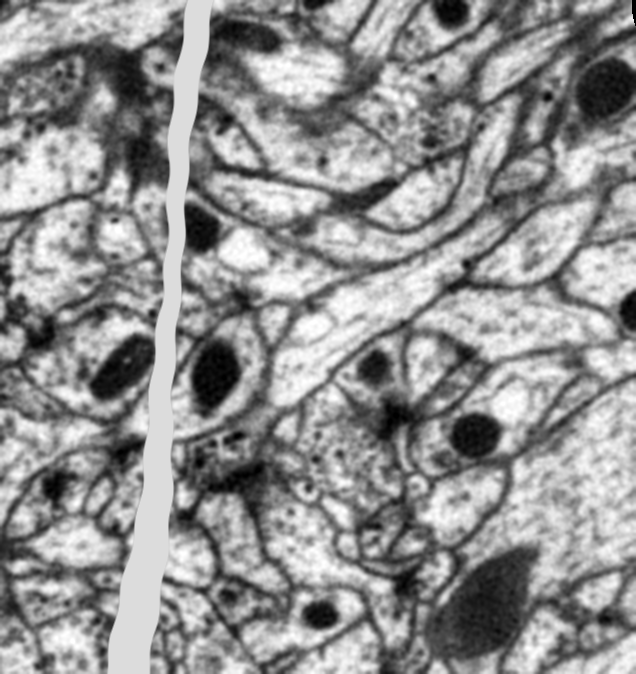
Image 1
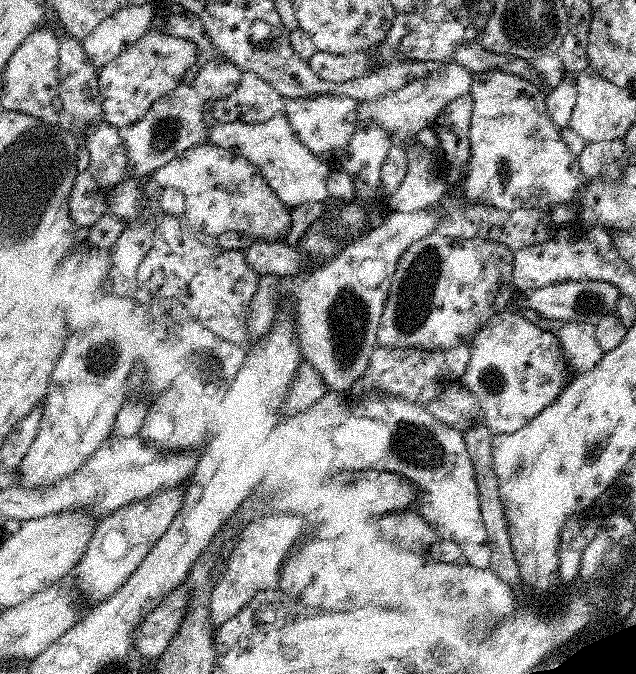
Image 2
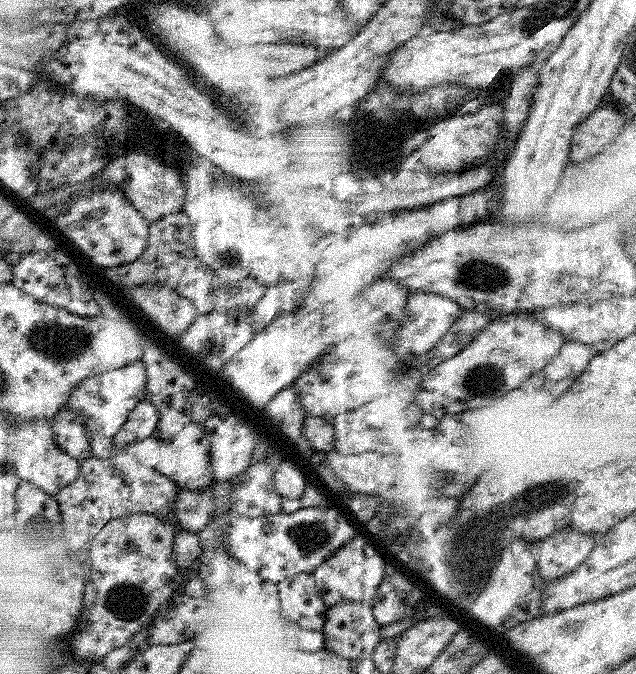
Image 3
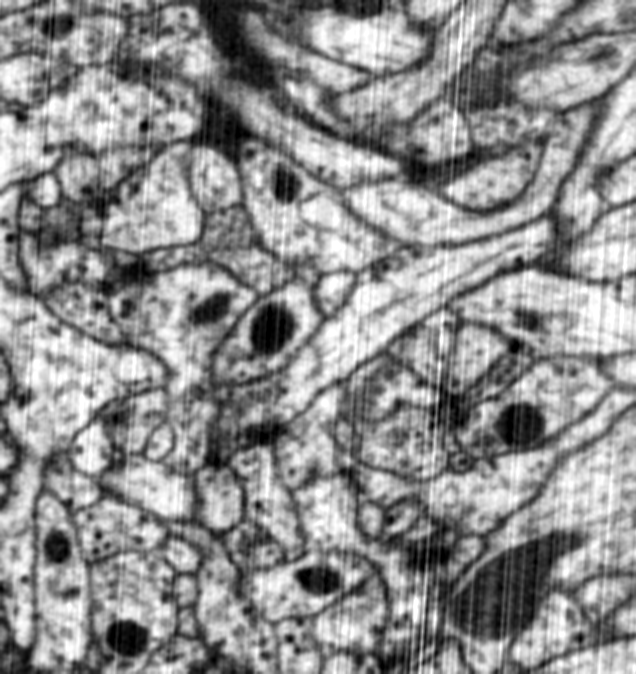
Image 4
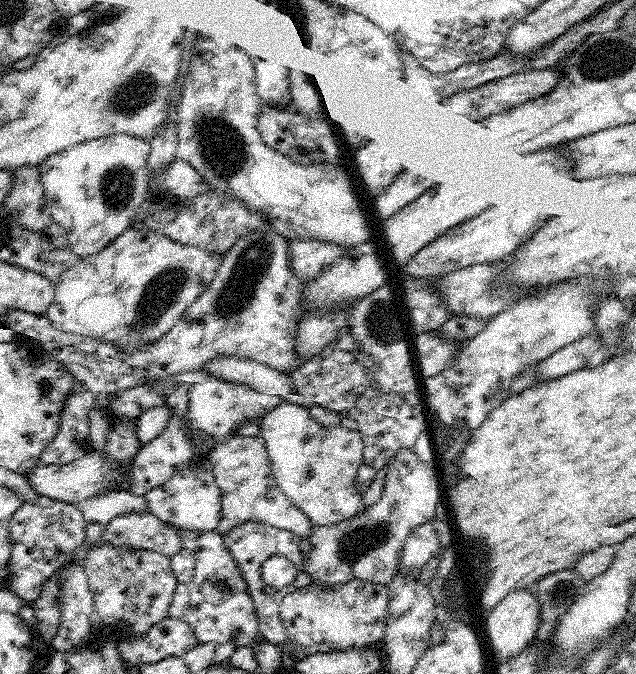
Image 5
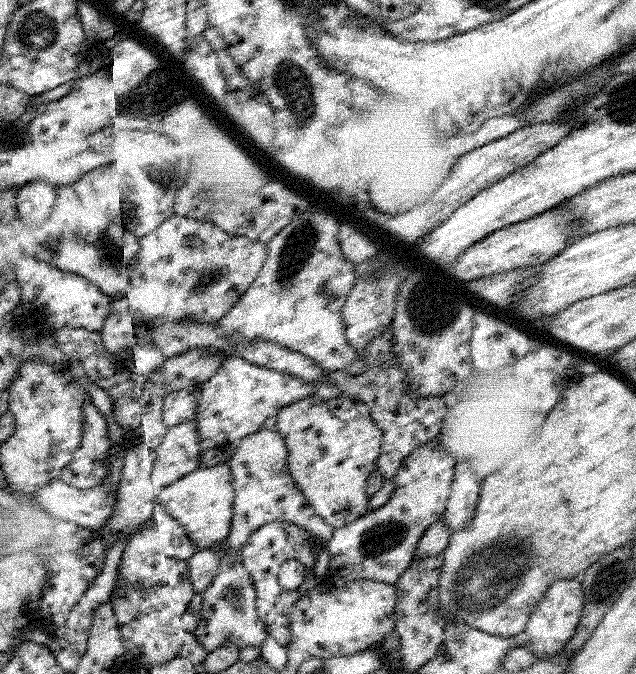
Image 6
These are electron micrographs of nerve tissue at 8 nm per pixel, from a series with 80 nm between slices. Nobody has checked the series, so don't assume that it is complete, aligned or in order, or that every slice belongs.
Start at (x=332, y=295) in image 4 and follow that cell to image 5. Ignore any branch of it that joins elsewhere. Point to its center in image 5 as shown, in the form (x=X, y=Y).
(x=310, y=257)

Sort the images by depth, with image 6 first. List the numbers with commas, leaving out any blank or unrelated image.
6, 5, 2, 1, 4, 3

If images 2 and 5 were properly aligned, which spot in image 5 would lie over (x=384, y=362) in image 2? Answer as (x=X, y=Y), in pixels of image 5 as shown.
(x=216, y=245)

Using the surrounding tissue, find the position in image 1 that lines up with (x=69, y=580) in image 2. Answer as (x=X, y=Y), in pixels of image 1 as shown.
(x=581, y=241)

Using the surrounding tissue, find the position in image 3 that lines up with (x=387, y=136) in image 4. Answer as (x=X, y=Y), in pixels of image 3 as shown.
(x=328, y=115)

